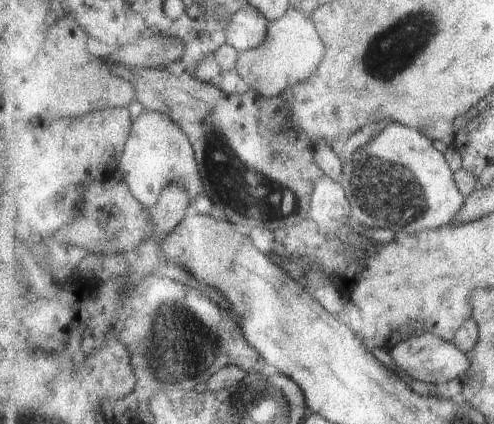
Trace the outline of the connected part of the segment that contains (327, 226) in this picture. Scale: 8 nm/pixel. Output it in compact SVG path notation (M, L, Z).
M324 177L320 181L320 187L316 187L316 195L312 200L312 219L316 219L324 235L330 235L345 223L348 215L352 215L352 205L348 201L344 185L332 177Z

